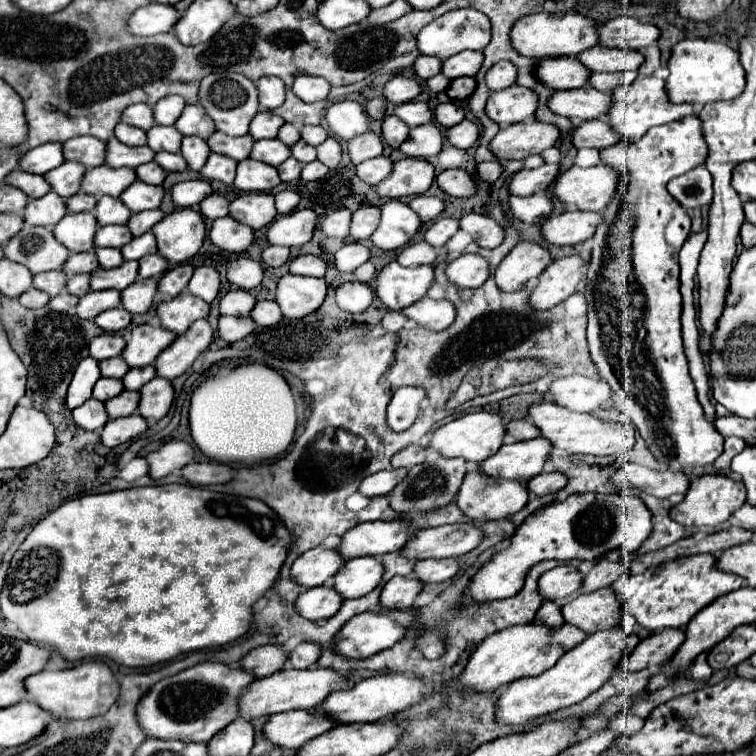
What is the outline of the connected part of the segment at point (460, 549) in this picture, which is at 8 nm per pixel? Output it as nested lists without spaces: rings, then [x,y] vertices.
[[[451,524],[419,530],[403,548],[401,554],[413,560],[427,558],[457,558],[481,542],[479,528],[475,524]]]

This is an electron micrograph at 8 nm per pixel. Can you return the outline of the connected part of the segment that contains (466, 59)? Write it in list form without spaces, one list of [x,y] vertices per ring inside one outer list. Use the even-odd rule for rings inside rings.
[[[459,52],[447,60],[443,60],[441,74],[449,80],[461,78],[461,76],[475,76],[483,64],[481,52]]]

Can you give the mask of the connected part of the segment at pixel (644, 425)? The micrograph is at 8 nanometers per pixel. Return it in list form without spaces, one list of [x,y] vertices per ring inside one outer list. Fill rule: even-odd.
[[[695,114],[685,116],[663,126],[653,126],[637,142],[621,140],[615,146],[603,148],[599,154],[605,166],[619,170],[623,188],[619,188],[617,194],[619,204],[615,204],[615,200],[609,202],[609,206],[603,210],[603,220],[595,230],[585,294],[589,306],[589,352],[595,366],[599,368],[601,378],[611,386],[613,396],[623,402],[621,412],[631,418],[637,430],[641,430],[641,438],[645,440],[651,454],[665,462],[677,460],[681,464],[679,470],[691,478],[695,468],[711,466],[715,458],[723,454],[723,436],[709,420],[705,420],[693,380],[689,376],[689,364],[681,336],[683,298],[679,292],[679,250],[691,232],[691,220],[679,202],[671,198],[665,186],[671,178],[685,174],[687,170],[707,160],[709,148],[703,138],[703,122]],[[623,206],[629,208],[635,216],[635,228],[631,234],[627,234],[627,224],[623,224]]]

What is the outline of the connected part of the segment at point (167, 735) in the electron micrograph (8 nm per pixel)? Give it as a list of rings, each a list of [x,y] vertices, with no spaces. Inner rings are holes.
[[[203,662],[151,686],[147,696],[143,696],[137,704],[135,716],[147,736],[159,740],[209,742],[219,730],[223,730],[223,726],[231,724],[235,716],[239,716],[239,692],[253,680],[255,678],[239,666],[231,668],[221,662]]]

